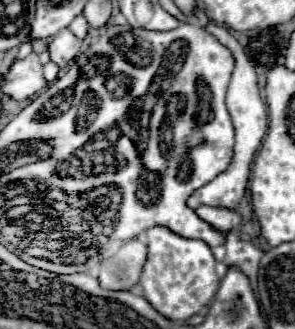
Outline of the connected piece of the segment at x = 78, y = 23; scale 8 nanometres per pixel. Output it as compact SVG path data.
M76 16L68 28L72 30L72 34L74 34L74 36L84 38L84 36L86 36L86 32L88 32L88 22L86 22L86 18L84 18L84 16Z

